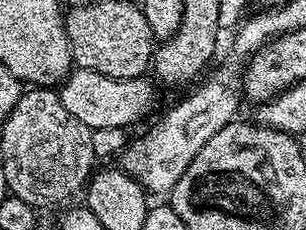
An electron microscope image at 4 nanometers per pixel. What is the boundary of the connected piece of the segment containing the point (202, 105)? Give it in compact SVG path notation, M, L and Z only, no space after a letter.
M217 71L202 87L194 86L182 103L177 103L142 139L137 139L121 155L119 166L134 181L154 196L168 196L179 177L187 173L187 165L195 161L195 153L229 123L238 118L237 106L243 103L242 78L229 71Z

